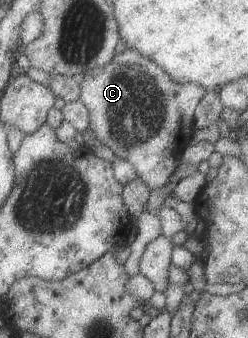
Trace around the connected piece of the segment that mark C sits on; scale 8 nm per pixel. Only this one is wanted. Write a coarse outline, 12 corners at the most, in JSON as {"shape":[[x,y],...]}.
{"shape":[[138,49],[82,75],[91,134],[164,188],[209,89]]}

